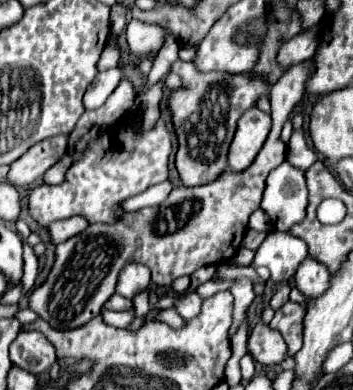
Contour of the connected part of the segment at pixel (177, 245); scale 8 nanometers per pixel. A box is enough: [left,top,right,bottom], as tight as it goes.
[28,58,312,328]

